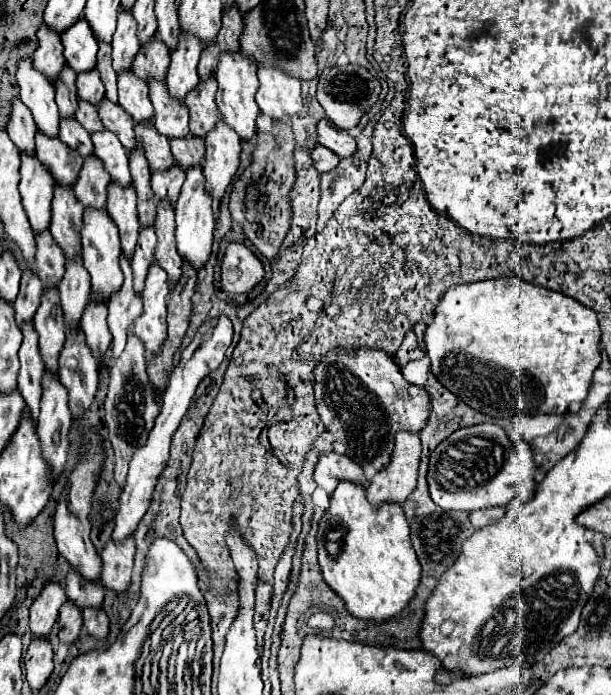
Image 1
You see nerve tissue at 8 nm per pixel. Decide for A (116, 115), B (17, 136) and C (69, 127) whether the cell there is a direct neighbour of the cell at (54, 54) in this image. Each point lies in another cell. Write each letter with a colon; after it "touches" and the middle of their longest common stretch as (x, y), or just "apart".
A: apart
B: apart
C: apart

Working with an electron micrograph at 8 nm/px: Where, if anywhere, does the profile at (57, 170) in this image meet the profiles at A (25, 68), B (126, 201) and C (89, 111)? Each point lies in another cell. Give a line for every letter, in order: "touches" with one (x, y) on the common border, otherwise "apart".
A: touches (47, 136)
B: apart
C: apart

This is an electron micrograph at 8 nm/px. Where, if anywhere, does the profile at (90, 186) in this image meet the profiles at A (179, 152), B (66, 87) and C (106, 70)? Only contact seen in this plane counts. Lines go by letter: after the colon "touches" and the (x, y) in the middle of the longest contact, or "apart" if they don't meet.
A: apart
B: apart
C: apart

